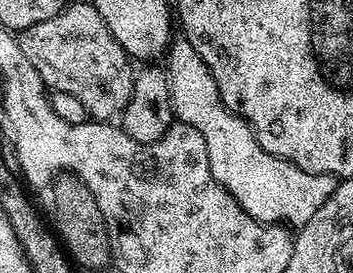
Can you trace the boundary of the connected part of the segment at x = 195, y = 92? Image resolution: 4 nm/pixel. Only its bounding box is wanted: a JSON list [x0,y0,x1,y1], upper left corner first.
[164,35,336,227]

